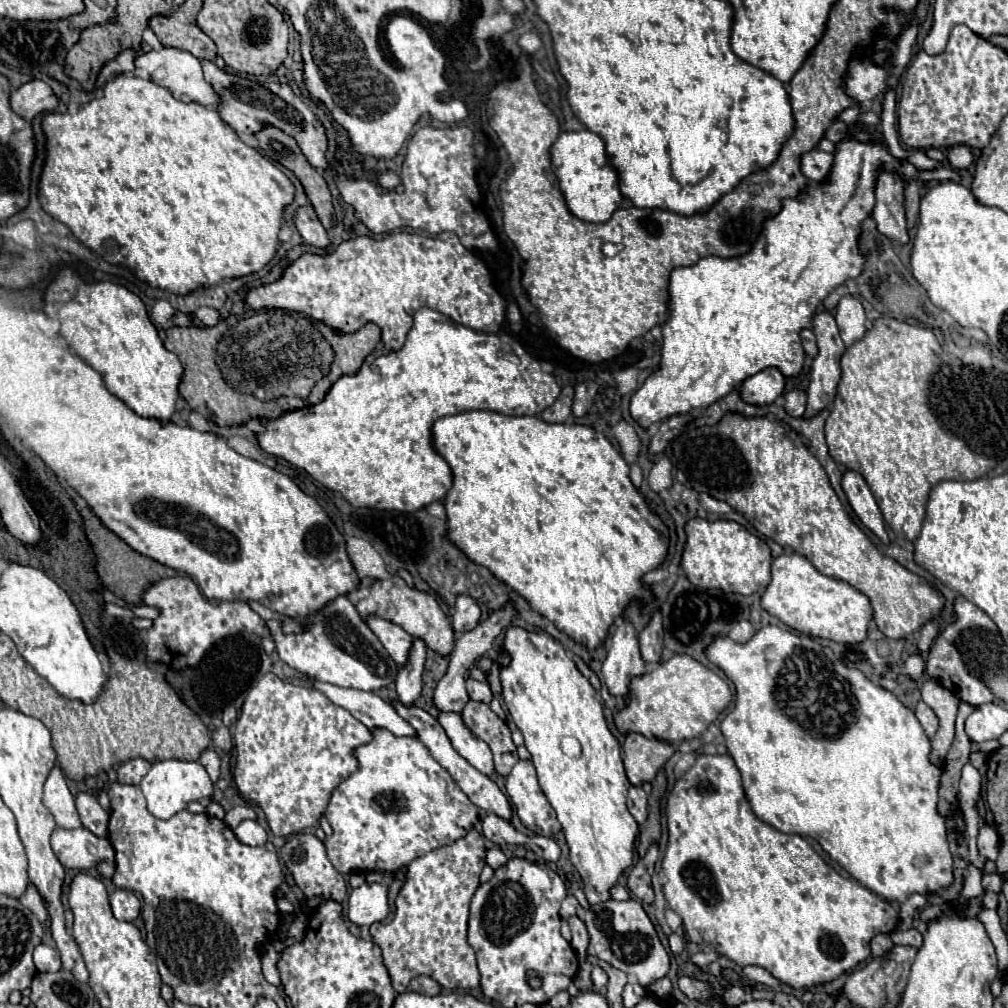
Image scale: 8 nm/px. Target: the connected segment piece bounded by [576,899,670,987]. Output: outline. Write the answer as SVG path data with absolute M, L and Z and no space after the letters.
M634 899L630 901L606 901L592 905L592 909L584 911L580 905L576 905L576 915L582 917L582 921L588 927L590 935L590 945L588 945L588 955L596 955L602 961L608 961L616 969L622 969L628 975L636 975L640 985L650 985L656 979L664 977L670 969L670 957L664 951L658 933L642 909L642 905Z

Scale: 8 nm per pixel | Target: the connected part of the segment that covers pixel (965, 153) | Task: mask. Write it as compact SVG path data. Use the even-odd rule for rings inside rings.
M956 145L950 147L950 151L948 151L948 161L950 161L952 169L966 169L966 167L970 167L970 163L974 161L974 157L972 157L968 146Z

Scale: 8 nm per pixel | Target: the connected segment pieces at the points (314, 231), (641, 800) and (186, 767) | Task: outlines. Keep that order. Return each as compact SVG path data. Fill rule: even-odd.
M304 205L300 207L300 211L296 213L296 229L300 231L304 243L318 247L318 249L326 249L330 247L330 239L326 229L322 227L320 219L316 217L316 211L312 205Z
M632 785L628 791L628 811L638 823L646 821L648 815L648 803L646 803L646 793L640 785Z
M168 759L168 761L152 763L150 771L146 773L146 777L140 783L140 789L148 801L148 811L158 819L170 819L178 811L186 809L186 805L190 801L200 801L202 797L212 797L214 785L212 785L206 769L200 763Z

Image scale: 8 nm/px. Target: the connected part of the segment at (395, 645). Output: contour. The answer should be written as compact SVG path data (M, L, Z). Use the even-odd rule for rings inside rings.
M370 617L368 619L368 627L380 639L380 643L386 647L386 651L390 653L390 657L398 665L406 665L406 661L410 657L410 649L412 649L414 637L408 635L402 627L394 625L390 621L384 621L380 617Z

